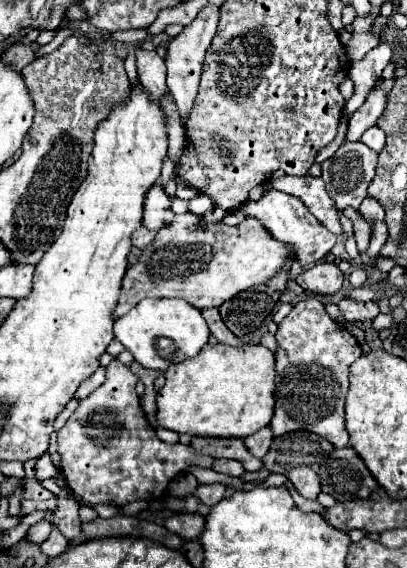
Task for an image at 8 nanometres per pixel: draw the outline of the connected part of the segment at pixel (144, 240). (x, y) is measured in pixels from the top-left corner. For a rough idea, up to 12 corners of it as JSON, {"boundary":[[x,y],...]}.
{"boundary":[[145,226],[131,234],[137,248],[149,246],[155,234]]}

